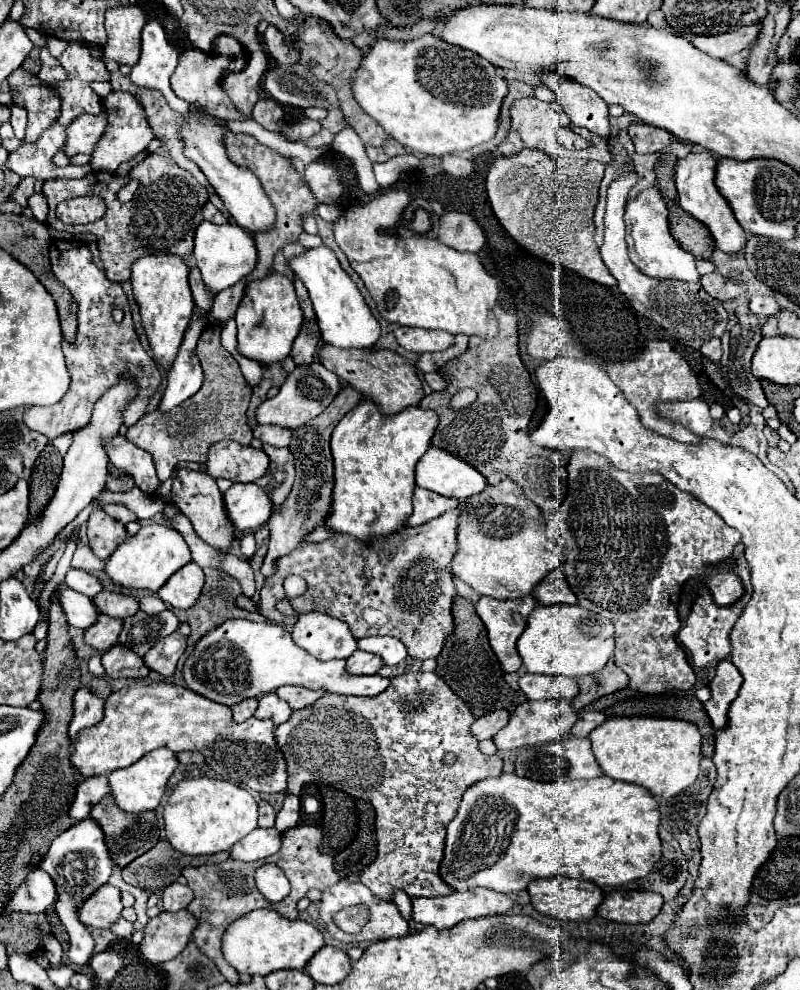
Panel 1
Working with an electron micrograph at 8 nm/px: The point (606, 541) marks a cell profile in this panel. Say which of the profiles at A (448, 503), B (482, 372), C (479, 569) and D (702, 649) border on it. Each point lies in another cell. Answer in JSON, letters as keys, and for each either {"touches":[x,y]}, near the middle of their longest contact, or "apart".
{"A":"apart","B":{"touches":[558,507]},"C":{"touches":[545,526]},"D":{"touches":[737,598]}}

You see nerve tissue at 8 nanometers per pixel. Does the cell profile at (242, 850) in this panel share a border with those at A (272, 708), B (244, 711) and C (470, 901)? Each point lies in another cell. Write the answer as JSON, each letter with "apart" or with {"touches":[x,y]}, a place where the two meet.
{"A":"apart","B":"apart","C":"apart"}

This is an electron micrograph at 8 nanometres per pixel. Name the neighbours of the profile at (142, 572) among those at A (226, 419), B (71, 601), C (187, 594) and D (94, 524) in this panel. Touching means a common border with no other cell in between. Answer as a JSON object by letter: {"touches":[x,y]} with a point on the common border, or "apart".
{"A":"apart","B":"apart","C":{"touches":[172,575]},"D":{"touches":[117,548]}}

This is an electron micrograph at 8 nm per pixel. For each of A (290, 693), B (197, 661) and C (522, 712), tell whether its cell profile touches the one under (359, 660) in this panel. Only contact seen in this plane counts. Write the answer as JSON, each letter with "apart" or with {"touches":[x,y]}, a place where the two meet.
{"A":"apart","B":{"touches":[357,674]},"C":"apart"}

